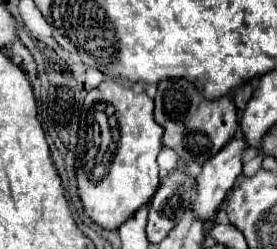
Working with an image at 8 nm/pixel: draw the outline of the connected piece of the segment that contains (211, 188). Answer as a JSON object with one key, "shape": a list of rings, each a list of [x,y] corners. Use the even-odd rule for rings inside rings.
{"shape":[[[237,134],[225,148],[219,150],[219,154],[203,164],[203,170],[197,176],[197,200],[193,202],[197,220],[213,220],[213,216],[221,208],[237,176],[241,174],[243,150],[245,140],[241,134]]]}

